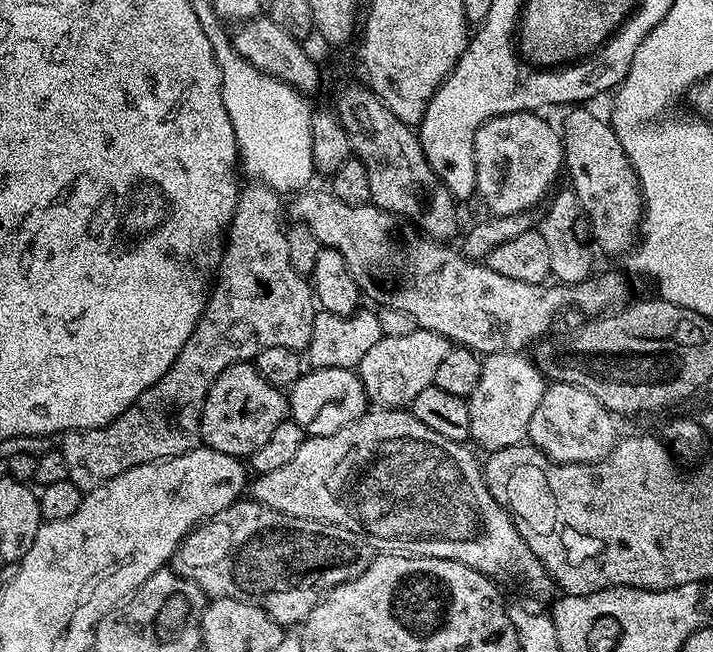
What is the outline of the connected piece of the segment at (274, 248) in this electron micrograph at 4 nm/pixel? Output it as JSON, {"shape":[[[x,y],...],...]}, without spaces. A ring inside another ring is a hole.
{"shape":[[[252,182],[249,183],[249,185],[249,188],[241,187],[239,189],[236,198],[236,209],[232,215],[232,221],[228,223],[226,239],[220,253],[220,267],[216,270],[214,283],[211,285],[208,299],[204,306],[204,313],[198,318],[198,322],[194,326],[190,338],[186,338],[186,346],[182,346],[182,350],[178,354],[178,358],[170,366],[170,370],[166,374],[162,374],[162,378],[158,378],[158,382],[154,382],[154,386],[147,388],[122,415],[114,418],[114,422],[110,422],[101,428],[86,428],[63,433],[61,440],[64,441],[58,444],[58,451],[62,454],[62,458],[66,458],[68,480],[74,482],[74,486],[78,486],[81,492],[85,494],[93,492],[98,486],[102,486],[110,478],[114,478],[118,474],[122,474],[126,470],[130,470],[139,464],[149,464],[155,460],[169,460],[171,456],[189,452],[191,448],[197,447],[198,441],[200,440],[200,415],[204,409],[204,399],[210,390],[210,386],[214,386],[218,374],[222,374],[222,370],[226,370],[235,364],[255,361],[257,354],[262,350],[267,350],[270,346],[286,346],[287,348],[295,348],[297,350],[307,349],[308,343],[310,342],[310,330],[314,326],[314,318],[318,311],[318,305],[314,299],[311,283],[305,279],[301,272],[294,270],[294,266],[290,266],[290,249],[286,246],[286,224],[285,221],[280,221],[281,193],[259,182]]]}

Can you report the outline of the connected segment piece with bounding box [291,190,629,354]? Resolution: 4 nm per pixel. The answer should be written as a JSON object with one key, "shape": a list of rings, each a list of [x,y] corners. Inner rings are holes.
{"shape":[[[301,190],[291,197],[293,221],[310,226],[325,248],[338,250],[346,258],[346,266],[350,274],[358,282],[361,293],[372,300],[381,300],[381,305],[406,310],[414,314],[417,325],[426,331],[436,331],[444,335],[453,345],[471,349],[476,354],[491,354],[493,352],[523,353],[524,347],[535,345],[541,339],[543,332],[551,329],[552,322],[564,309],[576,309],[585,317],[595,318],[611,309],[620,306],[629,299],[628,284],[612,272],[609,276],[597,275],[595,278],[583,280],[580,284],[562,284],[545,282],[531,284],[518,282],[514,278],[506,278],[506,274],[498,274],[498,270],[490,270],[487,263],[469,260],[463,251],[447,248],[447,243],[433,242],[423,238],[418,242],[412,240],[406,246],[394,242],[388,230],[389,213],[377,208],[375,204],[359,204],[350,206],[332,193]]]}

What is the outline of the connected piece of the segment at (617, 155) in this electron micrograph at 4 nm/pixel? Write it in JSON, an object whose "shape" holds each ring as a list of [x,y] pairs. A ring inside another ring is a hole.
{"shape":[[[576,106],[571,109],[572,112],[568,117],[564,120],[564,128],[562,127],[562,143],[564,146],[564,163],[566,165],[566,176],[568,172],[568,176],[572,179],[572,184],[570,184],[571,191],[576,193],[576,197],[578,198],[578,202],[580,203],[583,215],[588,216],[588,220],[592,223],[592,236],[596,239],[595,247],[599,249],[601,248],[604,252],[609,252],[612,256],[620,256],[623,257],[625,254],[632,251],[634,245],[637,243],[639,234],[640,234],[640,222],[644,214],[644,196],[640,193],[640,183],[638,182],[638,178],[636,177],[636,171],[633,170],[632,164],[628,160],[628,155],[626,154],[626,150],[622,146],[622,142],[620,139],[616,137],[616,129],[612,127],[611,123],[607,119],[599,120],[598,117],[595,116],[592,112],[587,112],[587,107],[584,106]]]}

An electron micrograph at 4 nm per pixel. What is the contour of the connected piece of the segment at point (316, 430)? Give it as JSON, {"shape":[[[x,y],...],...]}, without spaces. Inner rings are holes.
{"shape":[[[312,368],[294,382],[287,393],[290,419],[298,422],[308,436],[338,434],[369,411],[370,401],[360,375],[350,368]]]}

